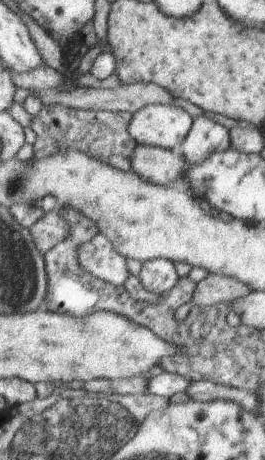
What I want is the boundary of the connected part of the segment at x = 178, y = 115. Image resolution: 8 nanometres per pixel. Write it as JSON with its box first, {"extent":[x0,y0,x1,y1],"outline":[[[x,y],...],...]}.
{"extent":[129,104,194,149],"outline":[[[152,104],[133,114],[129,133],[138,145],[172,149],[183,147],[194,118],[177,105]]]}

